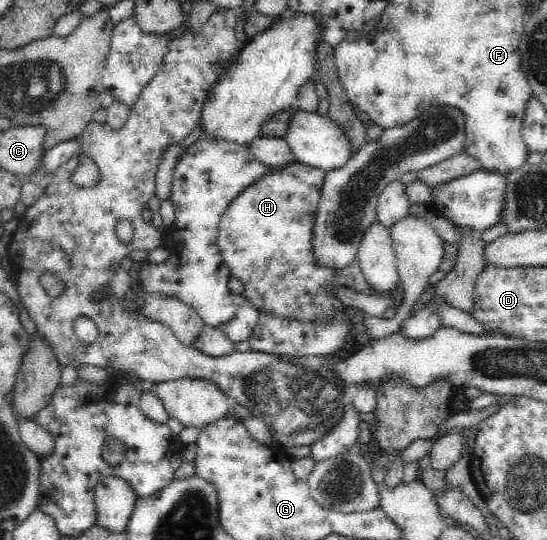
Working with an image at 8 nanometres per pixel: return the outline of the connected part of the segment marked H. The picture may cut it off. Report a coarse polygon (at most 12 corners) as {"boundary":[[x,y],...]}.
{"boundary":[[295,160],[221,215],[224,265],[260,314],[337,323],[313,228],[327,172]]}

